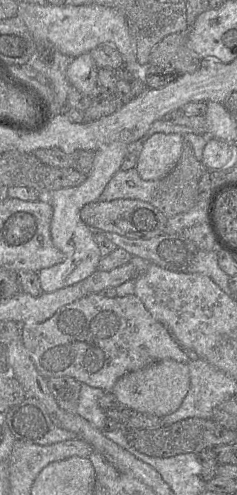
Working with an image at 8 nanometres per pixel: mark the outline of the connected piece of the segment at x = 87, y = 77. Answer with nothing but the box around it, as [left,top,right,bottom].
[66,53,98,98]

